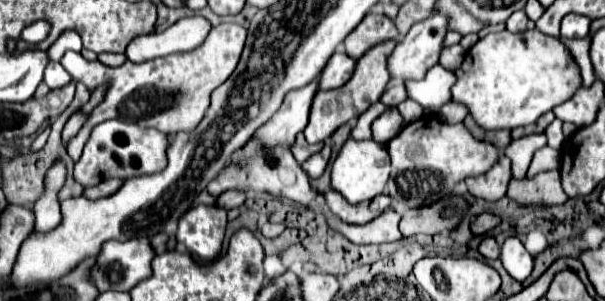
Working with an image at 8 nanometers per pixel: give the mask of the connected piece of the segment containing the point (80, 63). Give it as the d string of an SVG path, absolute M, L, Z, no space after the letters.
M220 23L212 27L210 35L198 49L144 61L144 63L124 61L120 67L106 67L98 59L86 61L80 53L66 51L64 57L60 59L60 65L72 75L74 81L84 83L90 89L90 93L98 85L106 85L104 99L88 115L86 129L82 129L82 133L78 133L78 137L72 137L72 141L68 141L66 145L70 159L72 161L80 159L92 127L106 119L118 119L118 121L136 123L142 127L154 127L166 135L176 135L180 131L196 129L206 109L210 107L210 93L218 85L222 85L236 69L240 61L240 53L244 49L244 41L246 41L246 29L242 25Z

